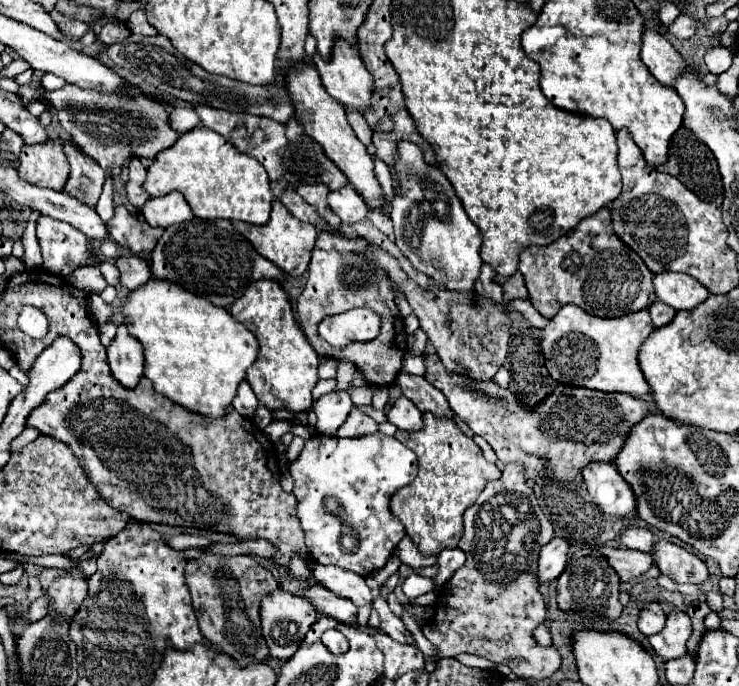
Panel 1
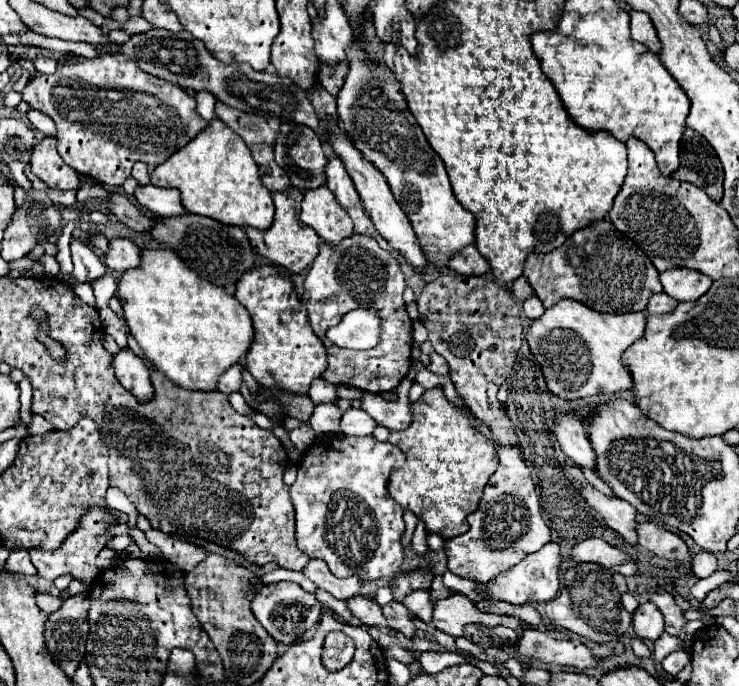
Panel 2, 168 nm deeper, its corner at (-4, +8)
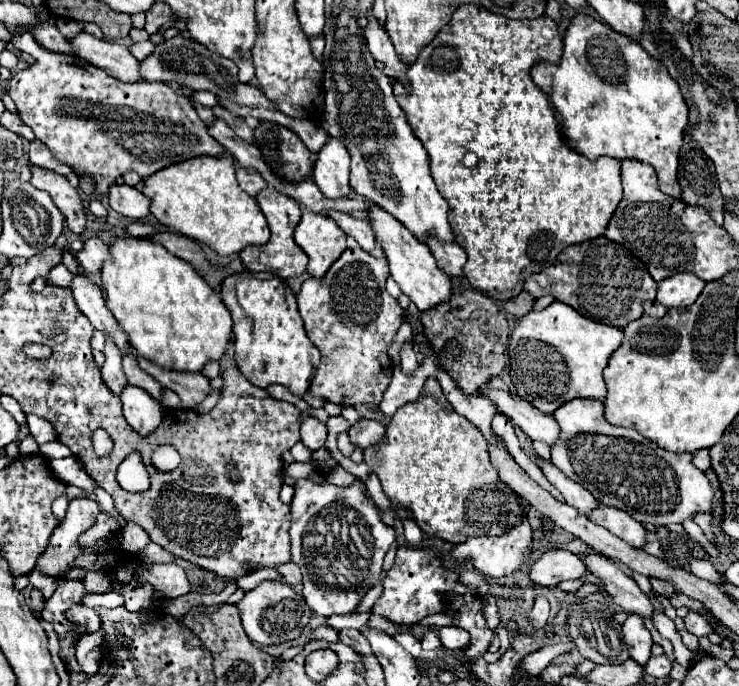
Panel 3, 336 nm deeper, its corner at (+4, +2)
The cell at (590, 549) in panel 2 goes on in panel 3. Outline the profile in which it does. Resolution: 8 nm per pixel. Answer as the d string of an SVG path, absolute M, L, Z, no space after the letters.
M547 550L533 566L531 580L539 586L557 586L569 578L581 578L587 574L587 564L579 554L567 550Z

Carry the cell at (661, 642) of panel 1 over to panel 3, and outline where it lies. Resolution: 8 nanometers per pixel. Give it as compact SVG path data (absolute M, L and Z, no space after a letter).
M587 552L587 554L579 554L585 564L587 570L591 574L595 574L601 580L603 590L607 590L613 600L627 612L627 614L639 614L643 618L653 618L655 608L649 600L649 596L645 592L641 592L641 588L637 586L637 582L623 574L609 558L595 554L595 552Z

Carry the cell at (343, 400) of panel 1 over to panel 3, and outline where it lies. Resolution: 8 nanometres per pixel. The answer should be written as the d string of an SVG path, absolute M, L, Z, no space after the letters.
M305 418L301 424L301 440L307 448L317 450L327 440L327 426L317 418Z

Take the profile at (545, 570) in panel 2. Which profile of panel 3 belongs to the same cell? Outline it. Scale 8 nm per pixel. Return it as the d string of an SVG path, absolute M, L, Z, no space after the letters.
M543 594L535 596L535 606L529 612L529 622L533 624L533 628L539 628L539 630L543 630L545 624L549 622L549 602Z

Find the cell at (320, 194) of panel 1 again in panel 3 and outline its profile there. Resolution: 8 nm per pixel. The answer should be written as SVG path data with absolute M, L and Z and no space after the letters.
M305 212L301 222L295 228L295 242L309 256L307 272L315 278L321 278L327 268L341 256L347 248L347 234L337 226L337 222L327 214Z

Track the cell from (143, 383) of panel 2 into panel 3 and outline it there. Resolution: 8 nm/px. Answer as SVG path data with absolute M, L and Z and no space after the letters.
M127 384L123 392L119 394L119 398L123 404L125 420L141 436L151 434L163 420L161 404L151 394L147 394L143 388Z

